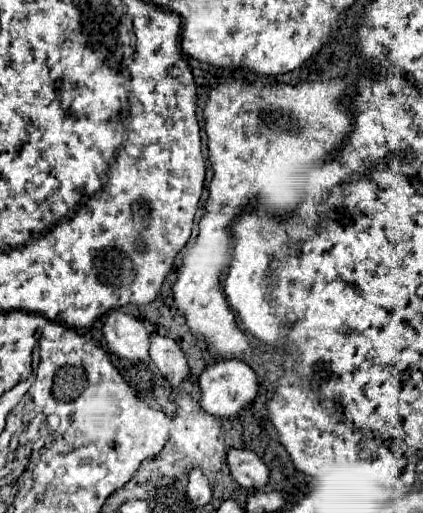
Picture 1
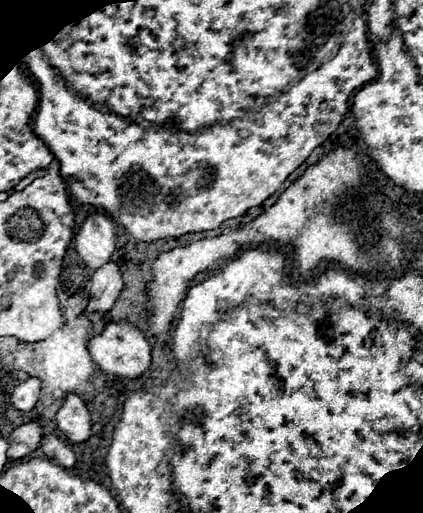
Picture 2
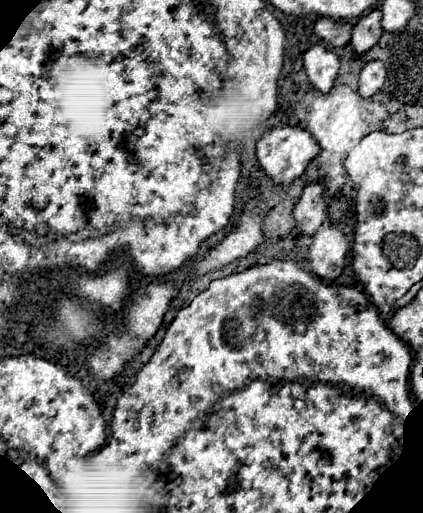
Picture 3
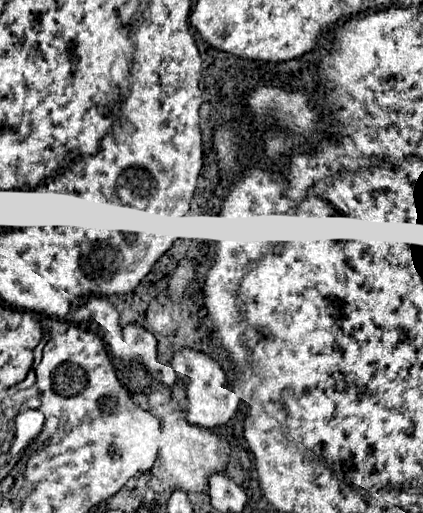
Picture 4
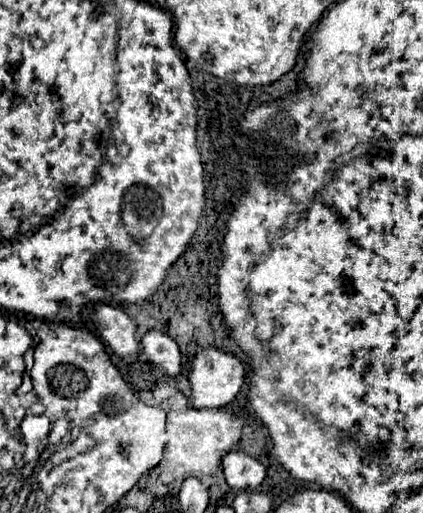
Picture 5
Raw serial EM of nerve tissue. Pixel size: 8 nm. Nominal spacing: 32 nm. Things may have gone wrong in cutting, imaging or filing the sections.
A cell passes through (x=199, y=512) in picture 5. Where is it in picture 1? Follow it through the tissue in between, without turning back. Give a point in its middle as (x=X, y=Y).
(x=200, y=492)

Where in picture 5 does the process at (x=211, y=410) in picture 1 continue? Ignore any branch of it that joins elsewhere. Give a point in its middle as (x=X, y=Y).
(x=217, y=379)

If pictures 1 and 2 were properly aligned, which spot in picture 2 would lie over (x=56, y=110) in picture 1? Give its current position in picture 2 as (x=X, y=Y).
(x=224, y=52)

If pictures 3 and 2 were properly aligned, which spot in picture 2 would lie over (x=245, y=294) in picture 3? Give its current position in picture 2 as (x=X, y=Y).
(x=184, y=210)

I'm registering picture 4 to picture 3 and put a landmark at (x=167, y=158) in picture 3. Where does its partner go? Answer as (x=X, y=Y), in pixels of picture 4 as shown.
(x=297, y=314)

